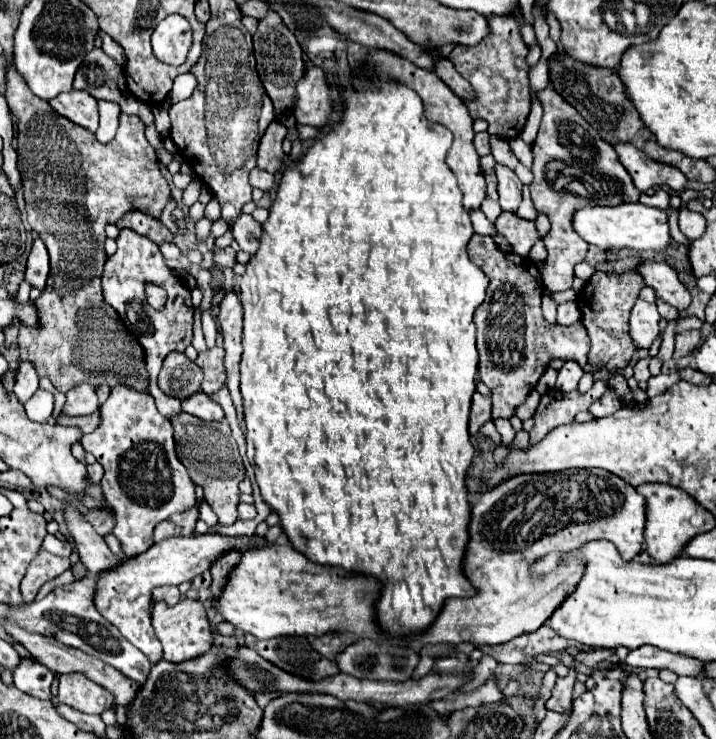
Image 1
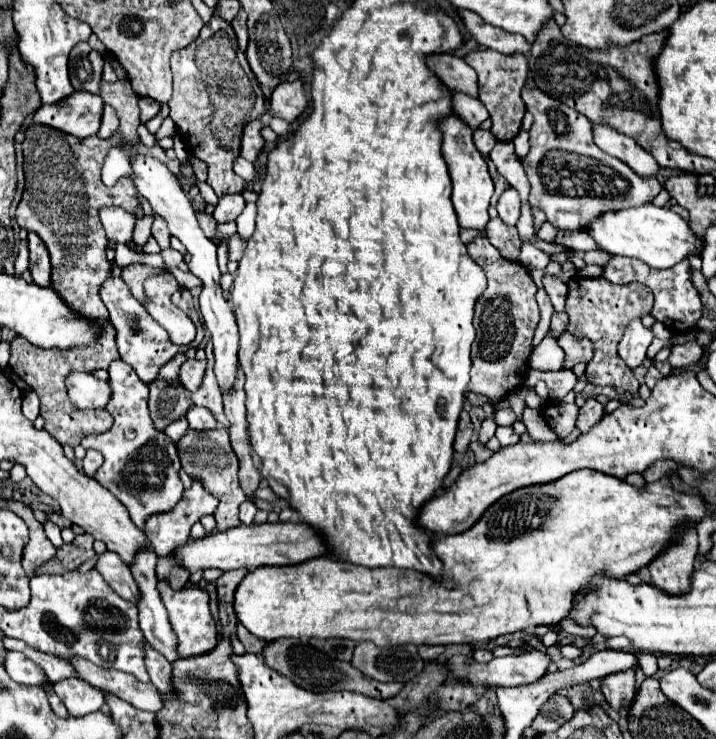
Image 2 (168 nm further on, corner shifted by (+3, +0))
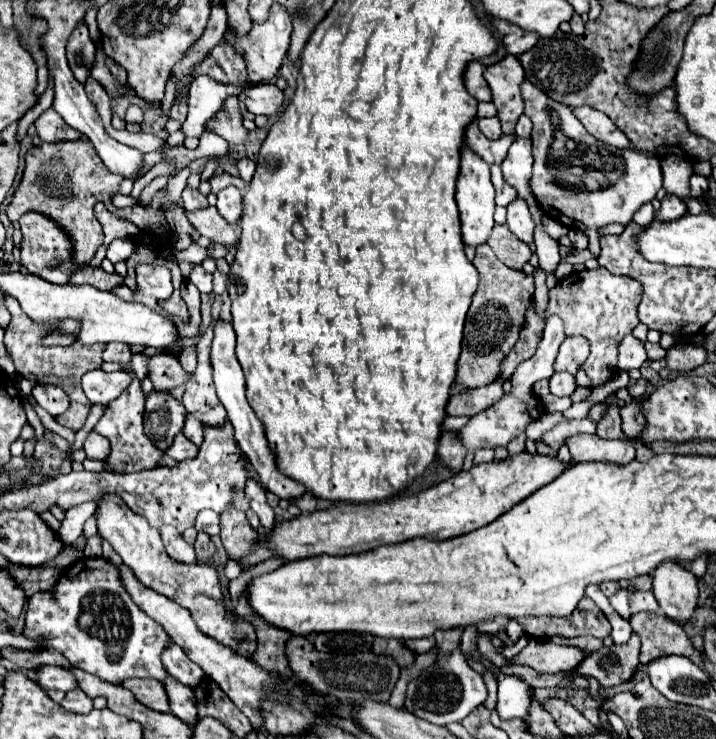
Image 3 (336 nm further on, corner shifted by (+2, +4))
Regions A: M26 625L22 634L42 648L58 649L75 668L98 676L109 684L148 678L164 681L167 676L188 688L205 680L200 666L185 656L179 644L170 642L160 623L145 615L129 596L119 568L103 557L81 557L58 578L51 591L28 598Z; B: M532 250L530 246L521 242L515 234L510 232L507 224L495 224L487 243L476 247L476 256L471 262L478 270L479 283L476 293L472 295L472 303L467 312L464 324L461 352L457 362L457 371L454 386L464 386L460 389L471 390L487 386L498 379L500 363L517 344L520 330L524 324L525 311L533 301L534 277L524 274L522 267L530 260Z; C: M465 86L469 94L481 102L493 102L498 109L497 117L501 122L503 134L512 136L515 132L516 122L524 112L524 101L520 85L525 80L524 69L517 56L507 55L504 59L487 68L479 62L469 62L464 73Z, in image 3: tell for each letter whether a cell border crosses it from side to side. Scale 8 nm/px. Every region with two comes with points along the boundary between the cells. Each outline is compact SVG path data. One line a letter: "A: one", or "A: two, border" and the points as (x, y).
A: two, border (170, 642), (160, 654), (160, 658), (169, 674)
B: two, border (487, 243), (493, 253), (506, 265), (521, 271)
C: two, border (485, 68), (482, 74), (490, 90), (491, 100)

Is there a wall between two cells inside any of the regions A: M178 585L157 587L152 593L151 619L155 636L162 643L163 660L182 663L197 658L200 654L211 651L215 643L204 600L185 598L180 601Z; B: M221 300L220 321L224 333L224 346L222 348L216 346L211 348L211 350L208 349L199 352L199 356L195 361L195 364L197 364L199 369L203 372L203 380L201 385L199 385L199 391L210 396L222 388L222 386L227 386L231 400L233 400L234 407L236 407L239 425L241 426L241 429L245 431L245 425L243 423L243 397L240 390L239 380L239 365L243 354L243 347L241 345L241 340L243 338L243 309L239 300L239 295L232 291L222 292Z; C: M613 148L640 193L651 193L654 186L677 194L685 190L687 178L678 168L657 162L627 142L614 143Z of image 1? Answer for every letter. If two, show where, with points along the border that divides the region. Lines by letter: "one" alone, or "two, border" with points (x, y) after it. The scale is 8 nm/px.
A: two, border (179, 601), (174, 604), (169, 604), (163, 600), (152, 602)
B: two, border (223, 347), (224, 354), (222, 358), (226, 377), (225, 385)
C: one

